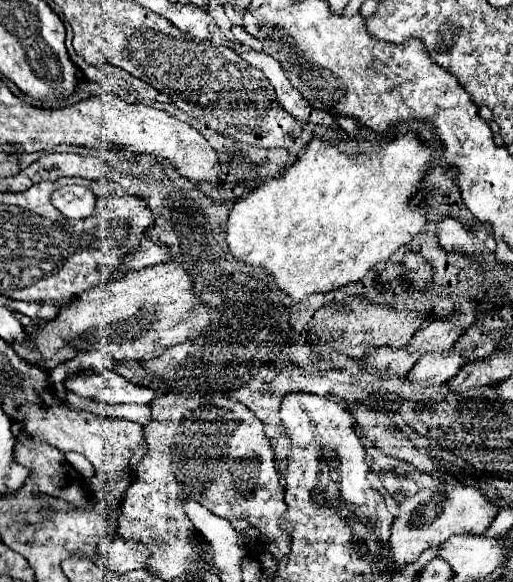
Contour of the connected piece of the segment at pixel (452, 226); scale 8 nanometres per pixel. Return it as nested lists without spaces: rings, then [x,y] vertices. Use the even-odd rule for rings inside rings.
[[[444,218],[444,222],[438,226],[438,232],[440,232],[440,246],[444,250],[460,250],[460,252],[466,252],[466,254],[476,254],[476,252],[484,252],[488,256],[484,256],[488,262],[494,262],[496,258],[490,254],[490,250],[486,248],[486,244],[476,238],[472,232],[464,230],[462,224],[458,220],[452,220],[452,218]]]

